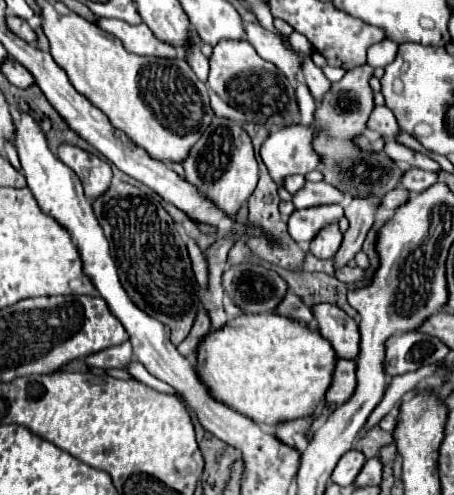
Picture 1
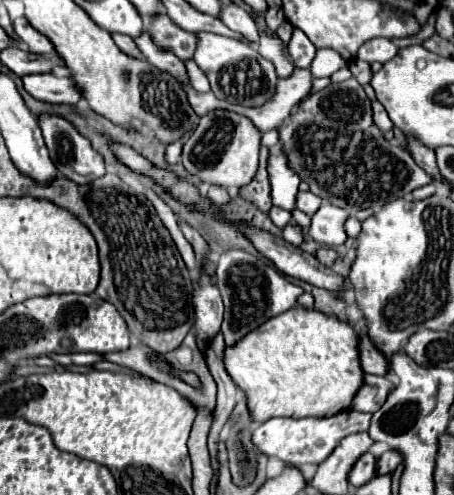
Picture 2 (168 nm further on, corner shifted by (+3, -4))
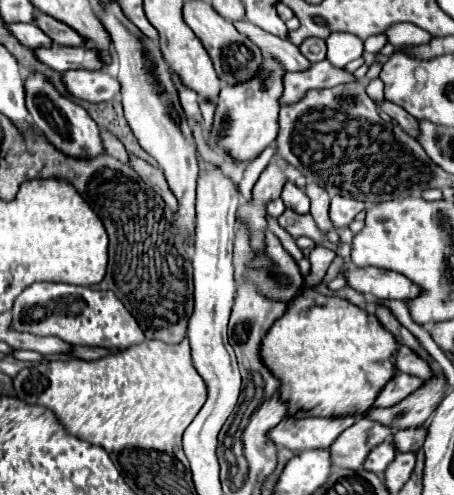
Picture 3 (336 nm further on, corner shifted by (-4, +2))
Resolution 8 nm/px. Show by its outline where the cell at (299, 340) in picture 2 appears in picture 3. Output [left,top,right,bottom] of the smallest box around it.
[260,288,398,416]

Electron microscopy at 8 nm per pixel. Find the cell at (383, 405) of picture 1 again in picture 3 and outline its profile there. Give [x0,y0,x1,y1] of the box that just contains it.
[332,416,390,470]

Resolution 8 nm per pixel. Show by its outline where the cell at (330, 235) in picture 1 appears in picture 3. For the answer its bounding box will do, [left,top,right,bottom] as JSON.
[330,196,364,228]

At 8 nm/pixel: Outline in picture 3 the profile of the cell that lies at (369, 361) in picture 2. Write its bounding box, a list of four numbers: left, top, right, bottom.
[394,346,432,380]

